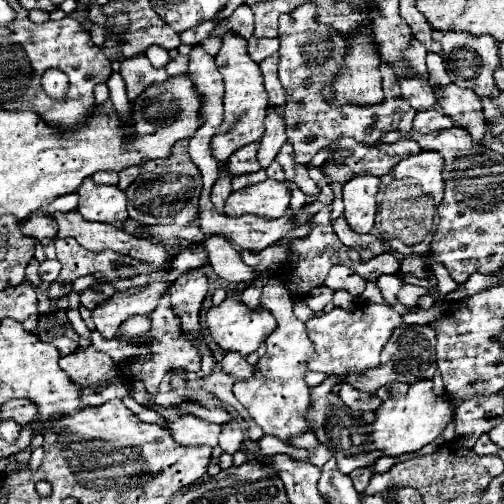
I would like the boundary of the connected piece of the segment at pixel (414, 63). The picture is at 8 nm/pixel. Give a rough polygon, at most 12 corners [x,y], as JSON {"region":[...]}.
{"region":[[412,40],[408,64],[416,76],[428,76],[426,48]]}

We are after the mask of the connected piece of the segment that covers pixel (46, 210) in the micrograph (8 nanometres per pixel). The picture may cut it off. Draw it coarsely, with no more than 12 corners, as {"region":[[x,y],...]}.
{"region":[[62,194],[42,206],[40,212],[72,212],[78,208],[78,194]]}

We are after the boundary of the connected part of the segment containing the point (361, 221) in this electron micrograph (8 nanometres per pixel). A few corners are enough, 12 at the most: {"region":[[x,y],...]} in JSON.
{"region":[[368,174],[344,184],[344,218],[358,234],[374,226],[378,184]]}

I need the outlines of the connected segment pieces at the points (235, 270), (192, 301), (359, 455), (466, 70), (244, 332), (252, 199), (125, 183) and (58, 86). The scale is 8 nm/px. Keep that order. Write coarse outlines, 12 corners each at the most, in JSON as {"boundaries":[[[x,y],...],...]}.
{"boundaries":[[[222,236],[202,246],[220,278],[250,286],[260,276]],[[202,270],[170,286],[170,306],[180,328],[200,338],[200,308],[208,292]],[[328,384],[310,388],[306,420],[340,472],[382,456],[372,426]],[[432,32],[448,76],[498,98],[498,44],[490,36]],[[226,298],[206,324],[222,350],[256,352],[278,326],[264,306]],[[267,179],[232,192],[228,216],[280,218],[290,188]],[[140,168],[120,172],[118,188],[126,190],[140,174]],[[60,70],[42,76],[42,88],[50,98],[64,98],[68,76]]]}

